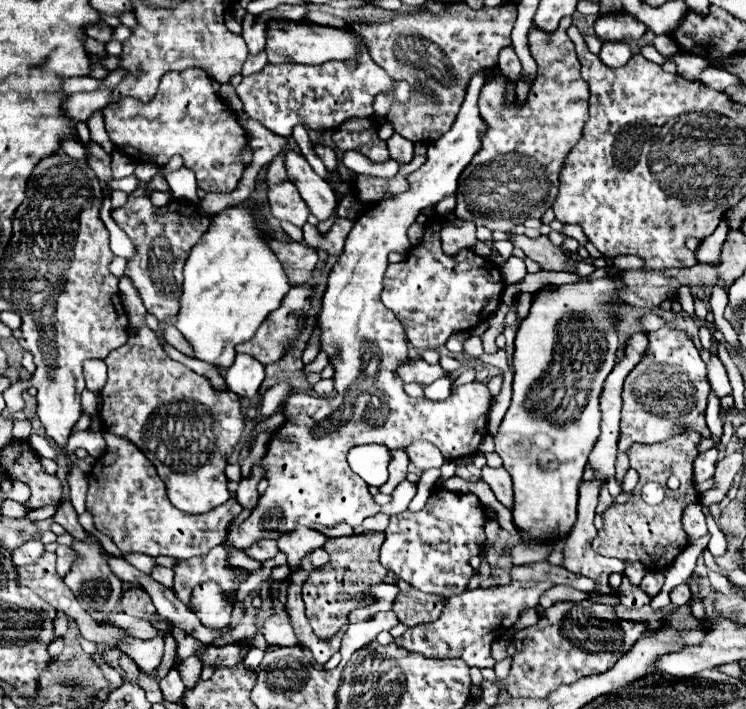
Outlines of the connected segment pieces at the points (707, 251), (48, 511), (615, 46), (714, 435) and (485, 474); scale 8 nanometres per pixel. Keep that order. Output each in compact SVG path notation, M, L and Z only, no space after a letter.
M726 216L722 218L720 226L714 230L714 234L710 234L704 242L700 242L698 246L698 262L704 262L704 264L718 264L720 260L720 254L722 254L722 246L726 242L726 236L730 232L730 224L726 220Z
M48 505L43 508L32 510L27 517L33 522L40 522L52 518L56 513L56 507Z
M604 42L602 50L598 54L602 58L602 62L610 68L620 68L622 64L626 64L626 60L630 60L632 52L626 44L622 42Z
M713 389L708 395L708 405L705 411L707 426L711 432L711 438L720 442L723 436L723 425L719 416L720 399L716 396Z
M484 466L484 468L482 468L482 480L492 488L494 496L498 498L498 502L502 502L506 508L510 508L510 504L512 504L512 500L514 500L510 474L508 474L504 468Z

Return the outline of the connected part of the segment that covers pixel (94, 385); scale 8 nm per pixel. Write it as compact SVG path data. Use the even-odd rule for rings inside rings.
M86 360L84 380L86 380L86 388L90 392L98 394L102 390L102 386L106 384L106 362L104 360Z

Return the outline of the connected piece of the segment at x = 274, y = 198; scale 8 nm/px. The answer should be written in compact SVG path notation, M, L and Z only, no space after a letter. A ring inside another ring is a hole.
M276 156L266 172L266 184L268 184L268 200L276 214L288 216L294 224L306 224L306 218L310 214L306 202L302 200L298 188L290 182L286 176L286 166L280 156Z

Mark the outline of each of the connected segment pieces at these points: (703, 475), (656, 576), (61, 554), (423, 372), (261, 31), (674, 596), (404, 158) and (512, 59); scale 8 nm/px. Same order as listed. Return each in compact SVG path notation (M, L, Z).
M716 446L698 454L698 458L694 460L694 480L696 482L704 482L708 478L714 476L714 466L716 466L716 458L718 458L718 450Z
M649 571L644 576L640 587L652 599L661 591L664 580L665 577L662 571Z
M58 546L56 550L56 572L58 576L64 577L64 574L70 570L70 564L74 562L74 552L70 552L68 546Z
M408 358L402 366L398 366L398 376L402 382L418 382L418 384L432 384L438 378L448 376L448 372L440 364L428 364L422 358Z
M244 24L242 38L248 46L248 54L254 56L262 52L262 44L266 42L266 28L262 28L262 24Z
M685 583L680 584L670 592L670 601L676 606L686 605L691 598L691 590Z
M394 132L394 134L388 138L386 144L388 144L388 152L390 152L390 158L392 158L392 160L396 160L396 162L400 162L400 164L406 164L406 162L410 162L410 160L414 158L414 142L402 138L400 134Z
M506 46L500 52L498 68L502 70L502 74L506 74L514 82L518 82L522 78L522 66L520 66L520 60L518 60L518 56L516 56L516 52L514 52L512 46Z

